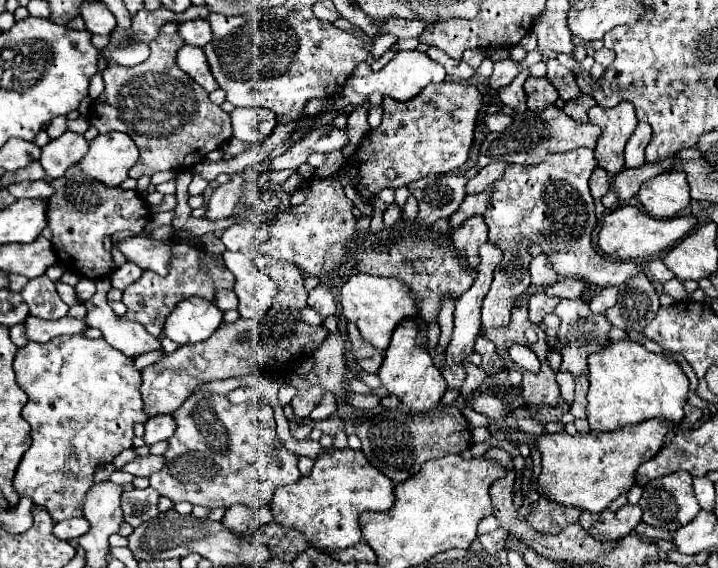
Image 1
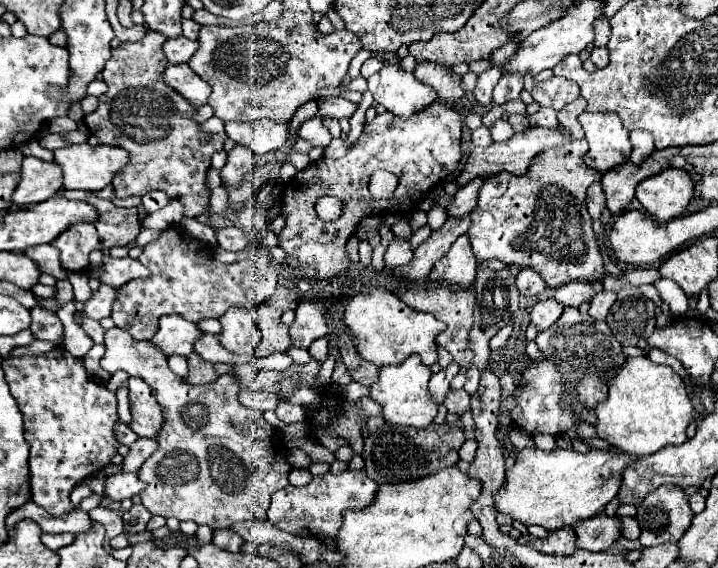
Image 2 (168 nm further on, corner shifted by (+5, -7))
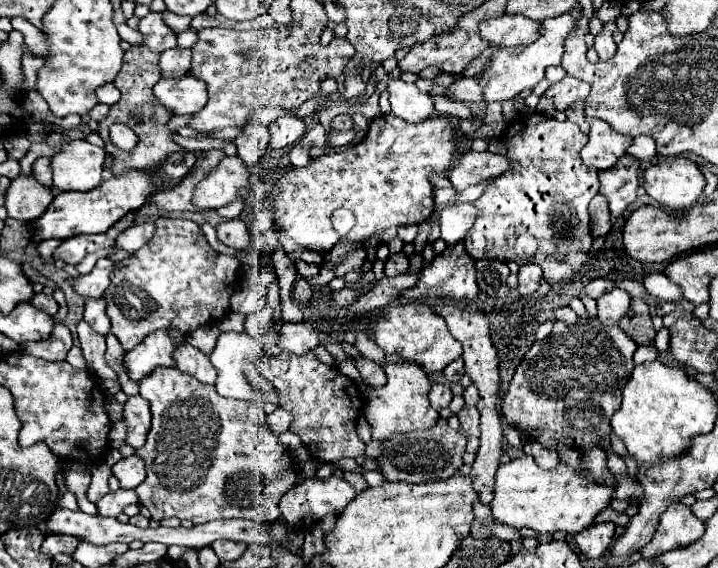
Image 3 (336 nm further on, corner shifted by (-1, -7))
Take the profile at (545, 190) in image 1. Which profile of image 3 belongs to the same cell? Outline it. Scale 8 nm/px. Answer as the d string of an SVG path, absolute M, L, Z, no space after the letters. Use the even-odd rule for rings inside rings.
M519 114L515 116L503 138L507 146L507 158L511 160L511 168L497 176L493 184L487 186L483 196L475 200L477 220L471 234L465 238L465 250L475 260L483 258L499 258L501 262L517 262L523 264L539 264L549 282L563 282L581 270L581 266L589 260L591 234L587 230L587 206L591 198L599 192L597 170L583 166L579 150L587 144L587 134L579 130L577 124L569 120L555 120L543 114Z

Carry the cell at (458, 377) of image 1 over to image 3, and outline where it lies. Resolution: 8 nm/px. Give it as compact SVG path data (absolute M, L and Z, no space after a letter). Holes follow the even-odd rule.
M463 408L457 416L459 416L465 436L479 436L479 410L477 408Z

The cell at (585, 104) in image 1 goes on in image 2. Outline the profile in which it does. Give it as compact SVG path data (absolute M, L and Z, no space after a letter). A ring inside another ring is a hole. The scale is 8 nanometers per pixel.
M577 98L577 100L573 100L573 102L569 102L561 112L559 112L559 124L561 126L565 126L571 134L573 134L573 138L583 138L583 128L581 128L581 124L579 124L579 120L577 120L577 116L581 114L581 112L585 112L585 108L587 108L587 102L585 102L585 98Z

